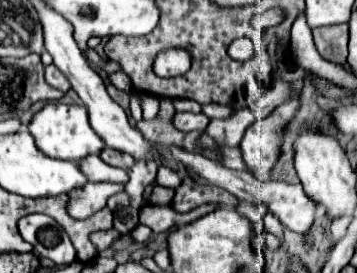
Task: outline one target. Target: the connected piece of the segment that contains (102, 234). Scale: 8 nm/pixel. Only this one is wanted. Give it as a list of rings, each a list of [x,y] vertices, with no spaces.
[[[108,229],[108,231],[94,231],[94,233],[90,235],[90,241],[94,243],[96,251],[100,253],[100,251],[108,249],[118,237],[120,237],[120,233],[118,233],[116,229]]]

